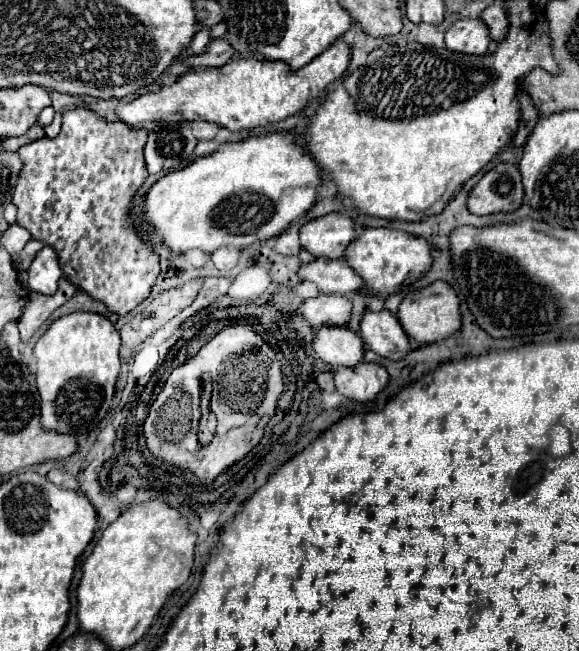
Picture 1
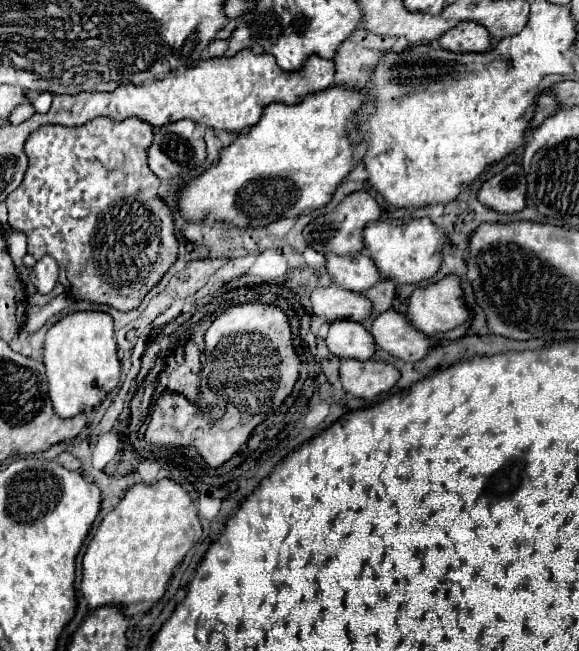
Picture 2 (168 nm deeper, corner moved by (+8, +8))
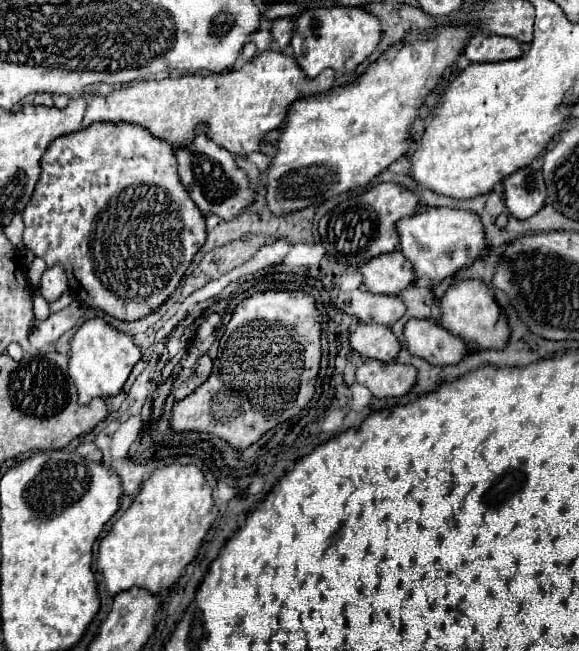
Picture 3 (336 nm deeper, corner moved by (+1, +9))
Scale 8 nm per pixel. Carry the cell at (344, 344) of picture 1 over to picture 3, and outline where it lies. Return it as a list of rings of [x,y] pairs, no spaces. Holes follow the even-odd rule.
[[[355,323],[349,331],[349,345],[361,357],[379,361],[393,361],[401,349],[391,329],[375,323]]]

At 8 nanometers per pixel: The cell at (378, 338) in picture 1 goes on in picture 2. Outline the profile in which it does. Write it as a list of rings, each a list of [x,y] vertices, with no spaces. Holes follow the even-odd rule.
[[[388,310],[374,320],[372,336],[378,348],[402,360],[424,360],[432,350],[432,342],[426,334],[416,330],[408,318],[396,310]]]

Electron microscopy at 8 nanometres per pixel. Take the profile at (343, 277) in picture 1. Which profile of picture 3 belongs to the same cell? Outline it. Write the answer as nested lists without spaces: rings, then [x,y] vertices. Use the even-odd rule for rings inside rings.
[[[399,251],[369,259],[359,267],[359,273],[363,277],[363,285],[371,293],[399,295],[399,291],[413,283],[411,265],[403,259]]]

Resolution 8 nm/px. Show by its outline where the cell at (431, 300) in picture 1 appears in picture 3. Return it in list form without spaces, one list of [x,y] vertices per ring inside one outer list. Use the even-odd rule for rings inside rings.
[[[459,279],[455,281],[439,301],[441,319],[439,325],[449,333],[461,337],[473,349],[501,349],[507,343],[509,327],[493,299],[493,291],[479,279]]]

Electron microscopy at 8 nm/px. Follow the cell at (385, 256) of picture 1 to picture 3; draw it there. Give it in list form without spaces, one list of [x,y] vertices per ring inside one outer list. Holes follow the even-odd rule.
[[[423,209],[411,217],[401,219],[397,223],[397,235],[399,235],[399,249],[403,257],[411,263],[415,277],[417,279],[427,277],[429,281],[435,283],[471,265],[475,259],[479,259],[485,247],[481,221],[471,211]]]

